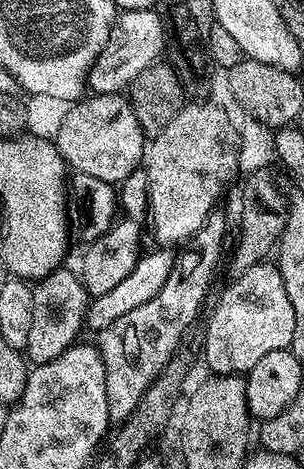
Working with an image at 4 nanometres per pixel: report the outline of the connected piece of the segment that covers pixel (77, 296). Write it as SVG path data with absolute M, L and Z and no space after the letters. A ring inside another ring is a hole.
M59 268L52 270L32 286L33 320L30 325L30 338L26 349L29 363L41 366L66 352L77 341L76 338L86 326L90 295L80 282L75 269Z

